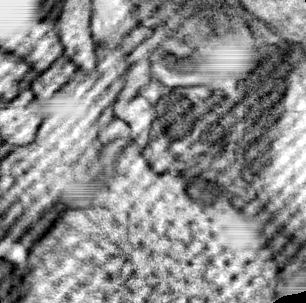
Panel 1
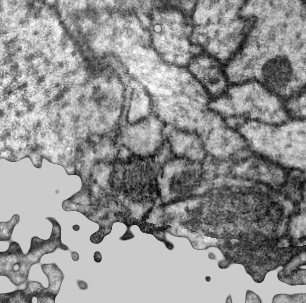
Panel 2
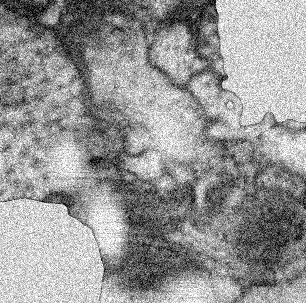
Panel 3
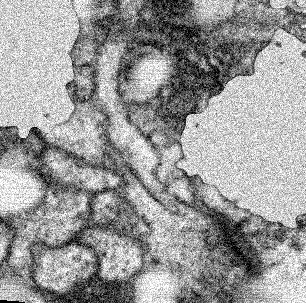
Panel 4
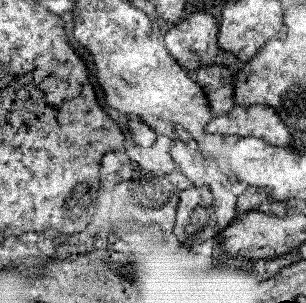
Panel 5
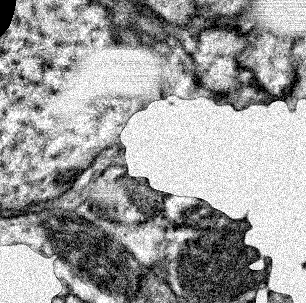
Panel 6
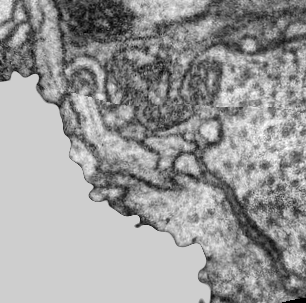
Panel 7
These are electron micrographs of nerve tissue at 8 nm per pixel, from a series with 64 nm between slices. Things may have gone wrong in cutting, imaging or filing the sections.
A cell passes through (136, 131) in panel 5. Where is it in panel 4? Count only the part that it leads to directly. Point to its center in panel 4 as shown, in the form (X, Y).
(180, 190)

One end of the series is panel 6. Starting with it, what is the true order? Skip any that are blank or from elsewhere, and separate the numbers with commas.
6, 2, 3, 1, 5, 7, 4

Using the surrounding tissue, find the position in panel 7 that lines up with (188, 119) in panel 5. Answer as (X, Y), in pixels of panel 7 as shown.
(140, 193)

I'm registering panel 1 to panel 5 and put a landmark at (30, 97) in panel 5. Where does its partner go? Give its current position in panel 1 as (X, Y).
(128, 260)

